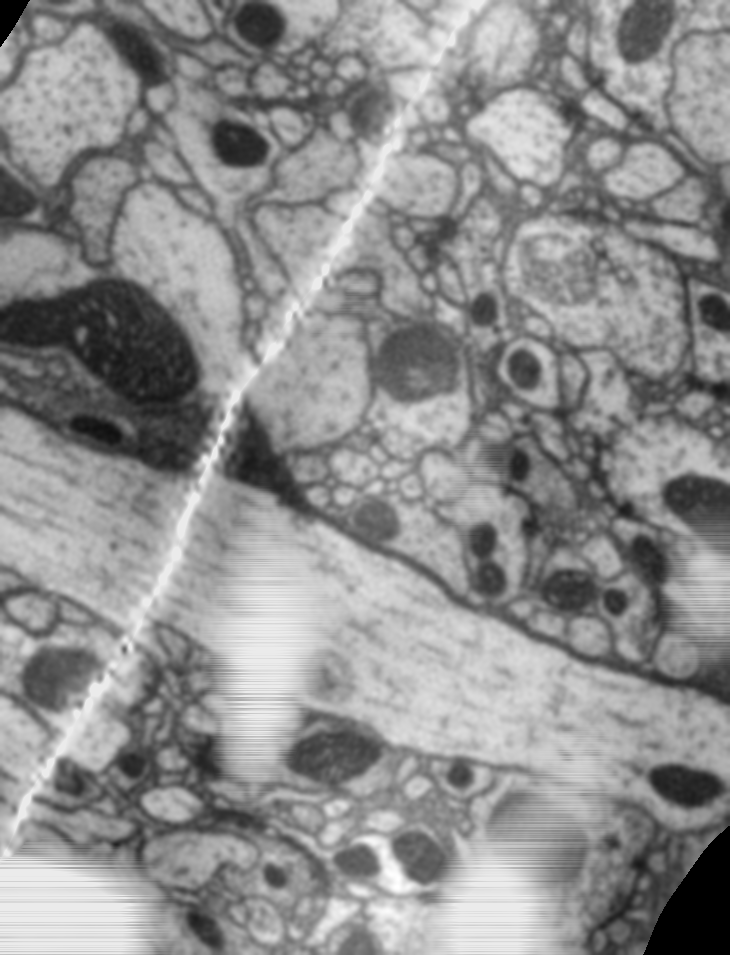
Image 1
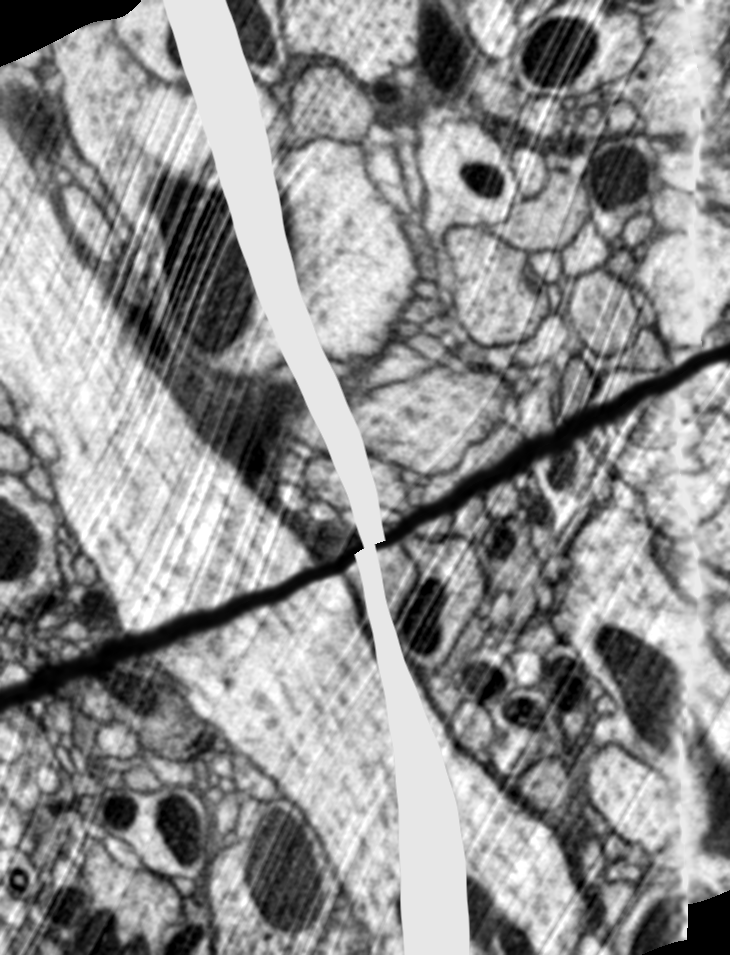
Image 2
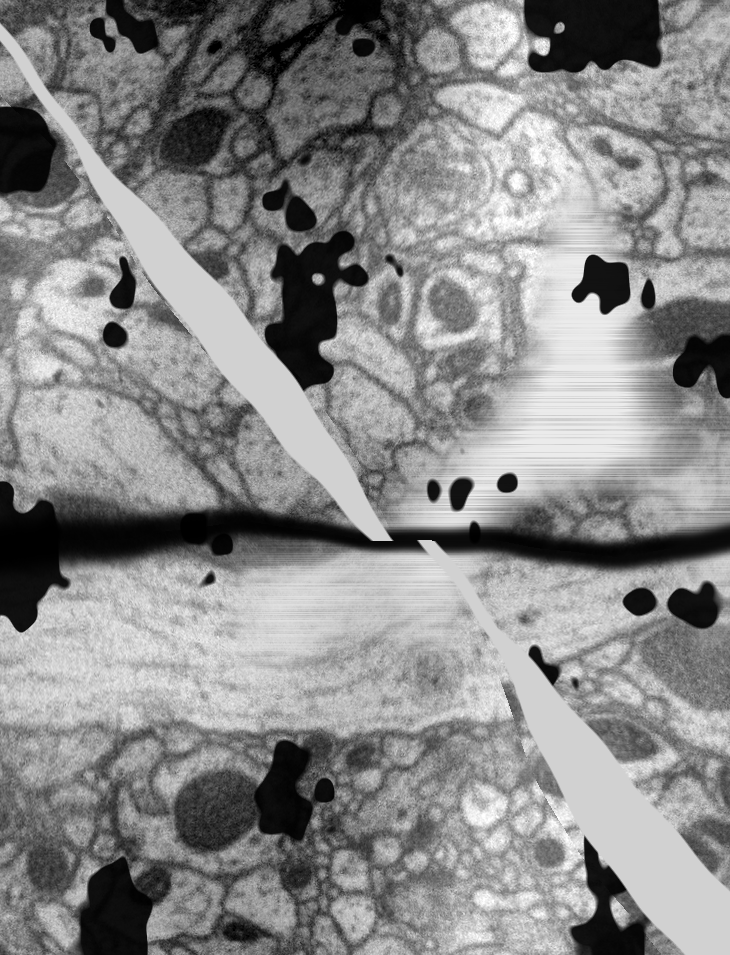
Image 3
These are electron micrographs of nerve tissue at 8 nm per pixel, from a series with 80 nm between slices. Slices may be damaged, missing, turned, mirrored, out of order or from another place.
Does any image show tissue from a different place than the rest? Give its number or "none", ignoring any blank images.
none

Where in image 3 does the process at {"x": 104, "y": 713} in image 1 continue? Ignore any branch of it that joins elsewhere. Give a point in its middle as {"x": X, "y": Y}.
{"x": 263, "y": 897}

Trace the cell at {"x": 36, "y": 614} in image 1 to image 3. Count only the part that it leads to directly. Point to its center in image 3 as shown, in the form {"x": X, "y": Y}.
{"x": 138, "y": 765}

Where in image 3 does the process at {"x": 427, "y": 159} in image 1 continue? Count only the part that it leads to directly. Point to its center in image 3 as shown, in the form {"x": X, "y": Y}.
{"x": 310, "y": 190}

